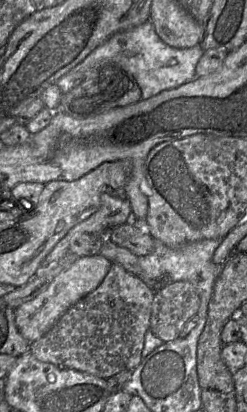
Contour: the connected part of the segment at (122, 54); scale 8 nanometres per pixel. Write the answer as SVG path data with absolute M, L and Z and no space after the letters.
M150 20L128 31L118 32L94 49L85 59L60 77L55 85L62 94L81 84L92 71L109 63L117 63L132 74L141 89L141 99L147 100L164 90L177 88L196 77L196 65L204 54L201 45L177 49L165 44Z

